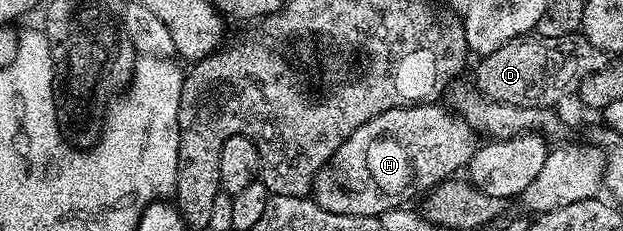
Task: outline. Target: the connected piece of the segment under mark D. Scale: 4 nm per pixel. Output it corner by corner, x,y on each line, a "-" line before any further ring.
578,32
558,38
513,38
503,44
503,48
495,48
495,52
484,55
478,62
481,63
473,74
473,82
478,92
485,97
482,99
498,106
553,108
572,90
574,93
586,76
602,70
607,64
607,55

